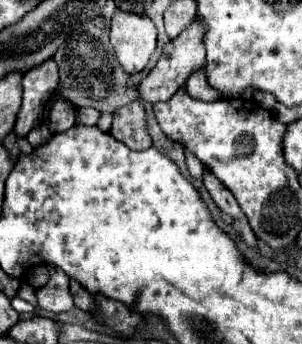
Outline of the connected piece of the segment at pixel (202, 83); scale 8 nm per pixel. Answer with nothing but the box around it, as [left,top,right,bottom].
[186,69,220,101]

